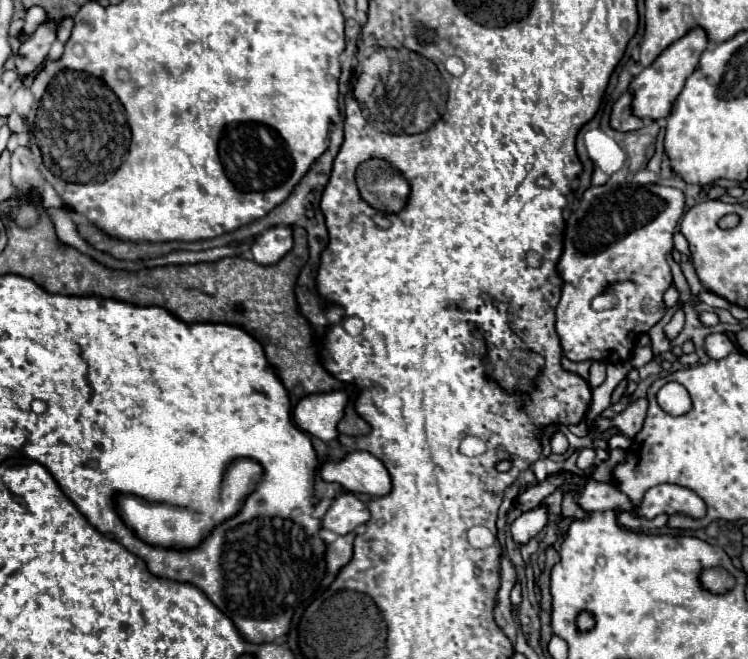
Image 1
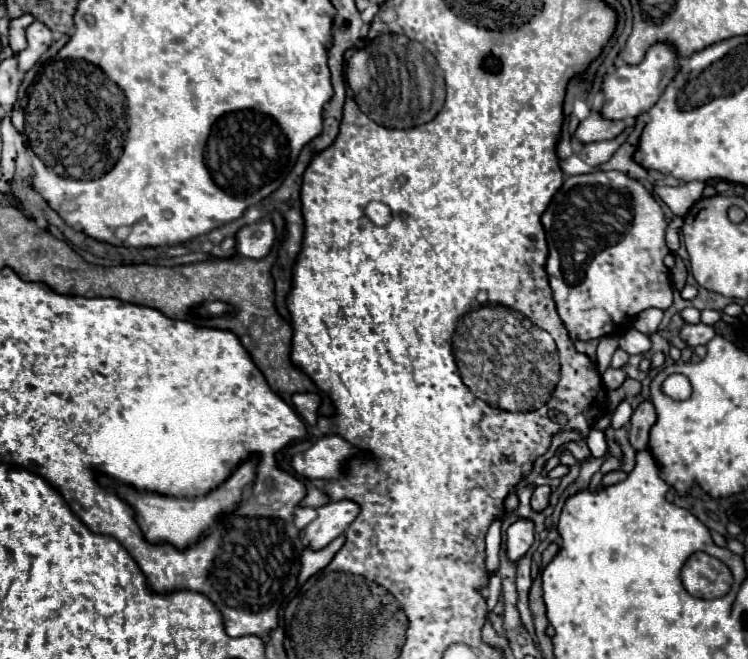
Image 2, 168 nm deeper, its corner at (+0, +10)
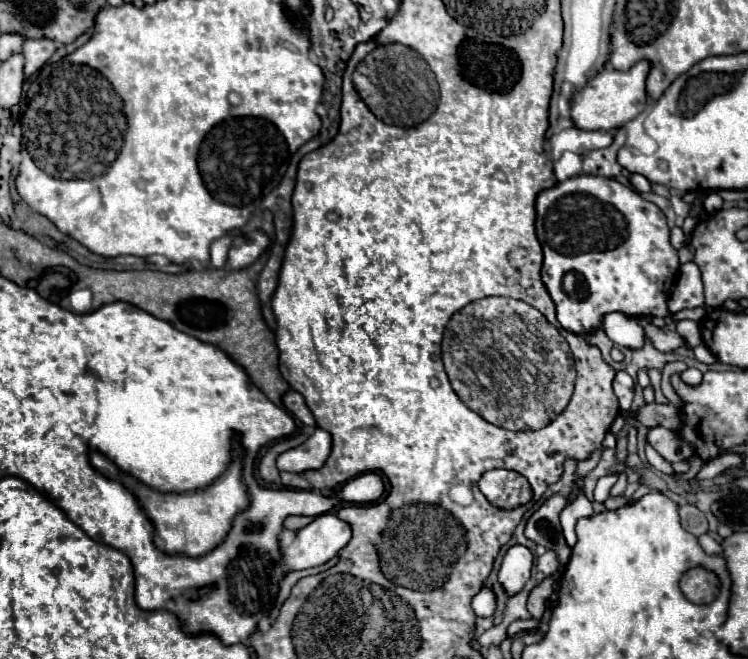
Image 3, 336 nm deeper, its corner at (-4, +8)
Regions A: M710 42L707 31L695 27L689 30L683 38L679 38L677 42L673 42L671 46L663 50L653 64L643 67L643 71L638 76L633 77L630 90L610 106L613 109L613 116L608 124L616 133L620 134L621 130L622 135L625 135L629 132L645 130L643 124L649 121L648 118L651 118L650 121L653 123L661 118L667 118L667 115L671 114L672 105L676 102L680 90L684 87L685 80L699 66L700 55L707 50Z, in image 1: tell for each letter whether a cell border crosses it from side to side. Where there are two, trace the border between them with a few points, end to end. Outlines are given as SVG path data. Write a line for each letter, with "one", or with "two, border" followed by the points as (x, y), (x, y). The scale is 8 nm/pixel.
A: two, border (629, 90), (631, 93), (631, 111), (645, 121)

